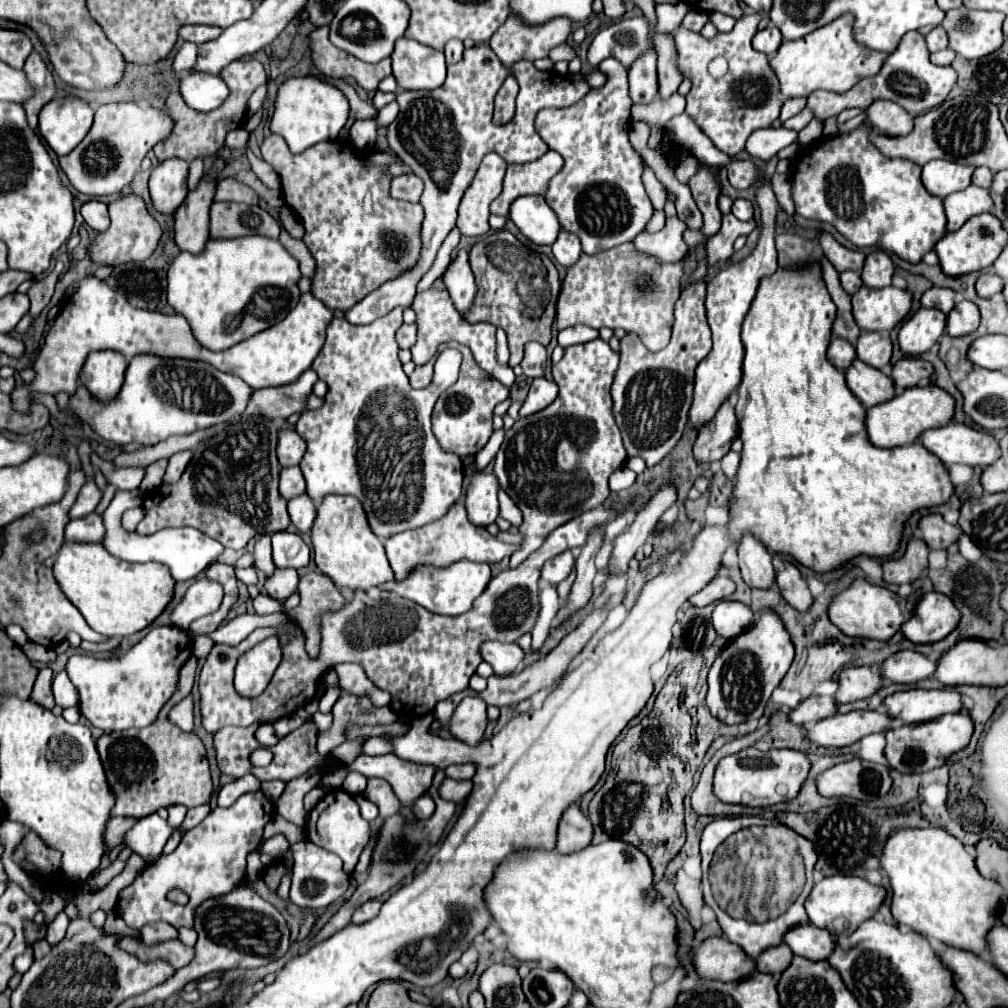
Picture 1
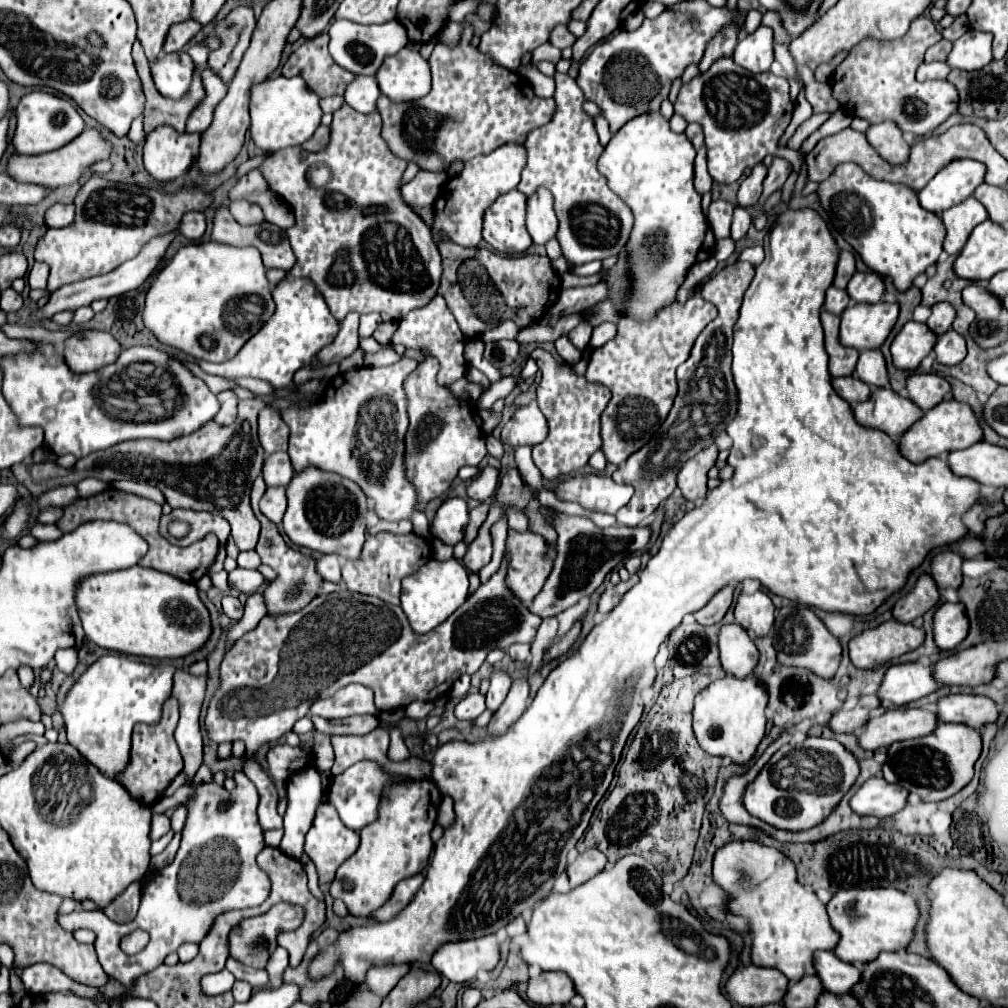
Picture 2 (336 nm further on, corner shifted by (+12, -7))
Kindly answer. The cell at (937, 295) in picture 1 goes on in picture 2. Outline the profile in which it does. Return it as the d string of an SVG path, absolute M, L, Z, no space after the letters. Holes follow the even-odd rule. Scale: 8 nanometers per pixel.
M940 302L932 308L932 316L928 318L928 326L930 330L936 334L936 336L942 336L942 332L948 332L952 328L952 322L956 318L956 312L950 304L946 302Z

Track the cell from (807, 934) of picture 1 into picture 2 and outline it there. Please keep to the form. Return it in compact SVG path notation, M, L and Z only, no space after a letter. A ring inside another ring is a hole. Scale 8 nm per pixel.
M820 950L814 954L814 966L824 988L838 996L850 994L850 988L854 988L858 976L862 976L860 968L838 960L838 956L834 956L834 952L828 950Z

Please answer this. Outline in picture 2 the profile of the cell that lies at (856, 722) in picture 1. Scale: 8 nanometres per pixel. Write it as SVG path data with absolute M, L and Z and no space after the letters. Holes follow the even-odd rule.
M892 708L886 714L870 718L858 740L864 750L878 750L908 738L922 738L934 732L936 726L938 716L932 710Z

